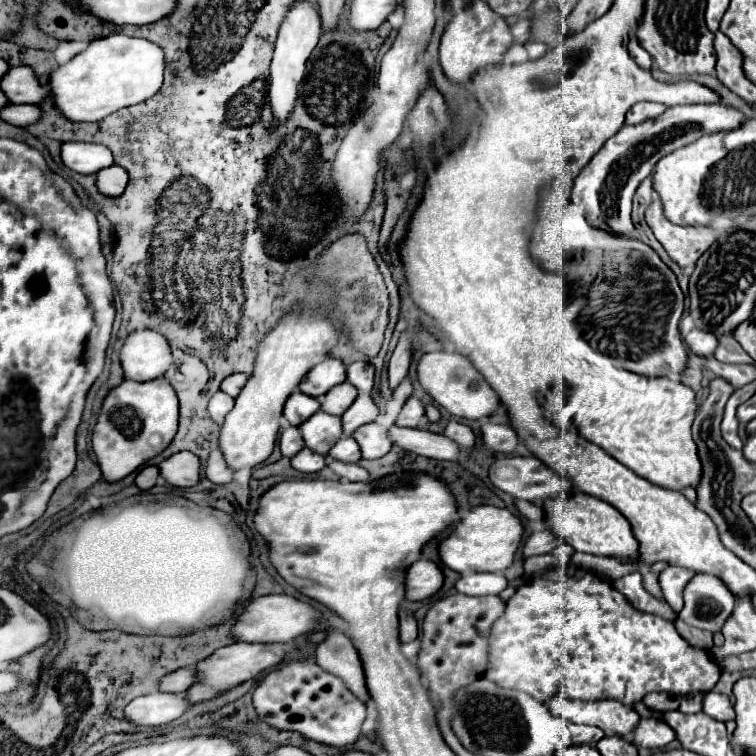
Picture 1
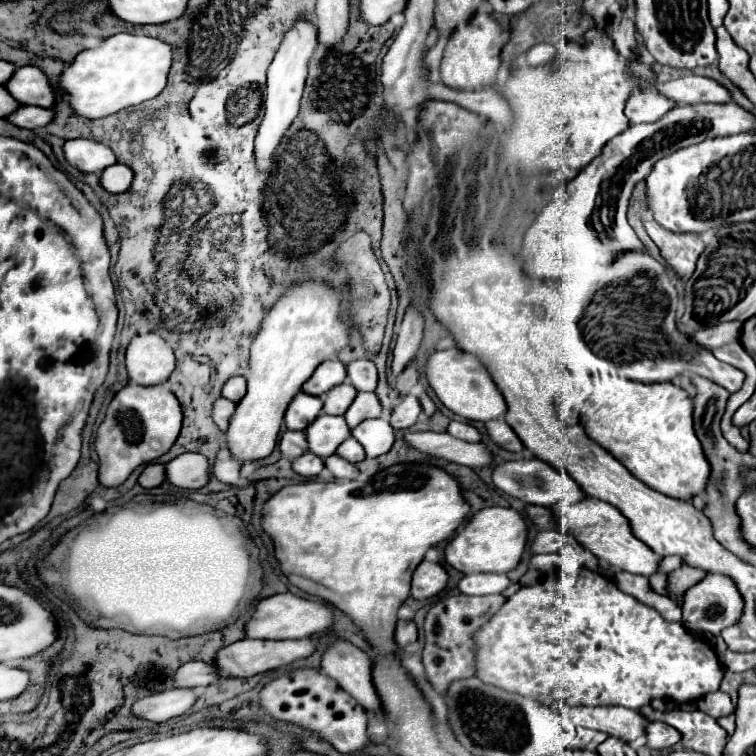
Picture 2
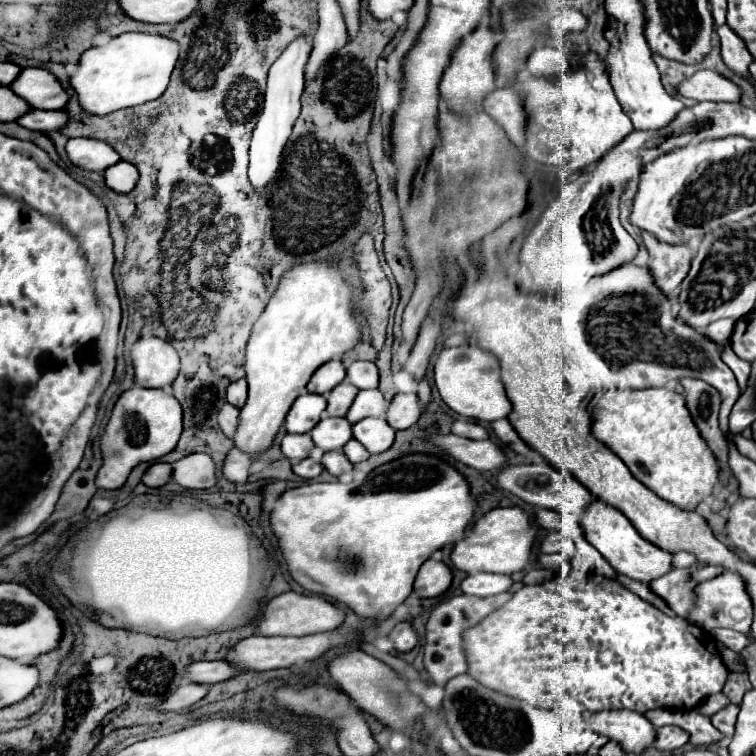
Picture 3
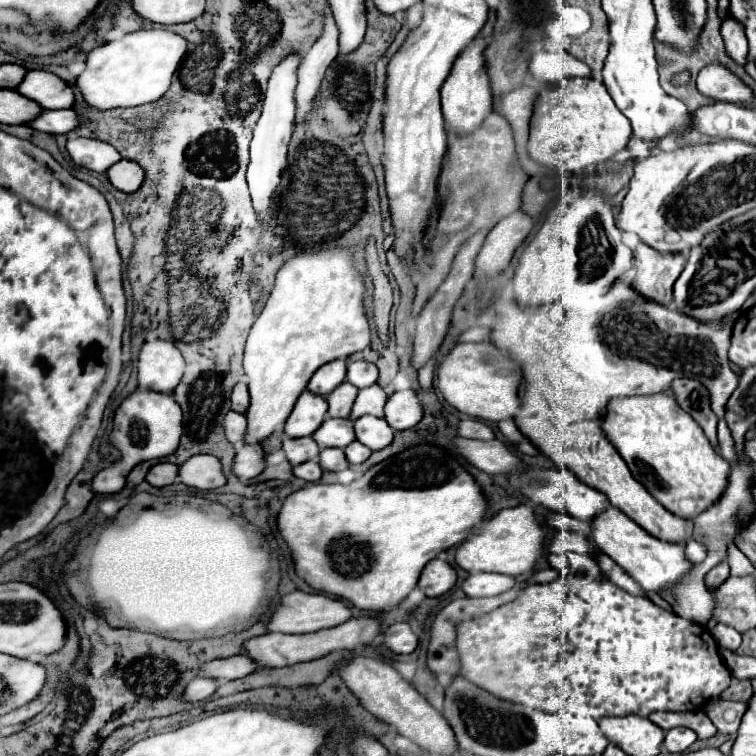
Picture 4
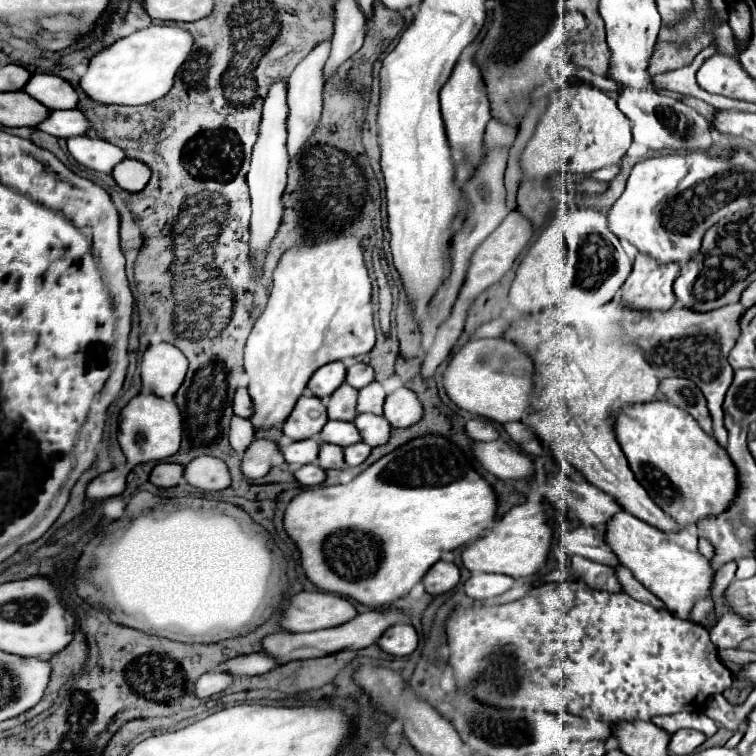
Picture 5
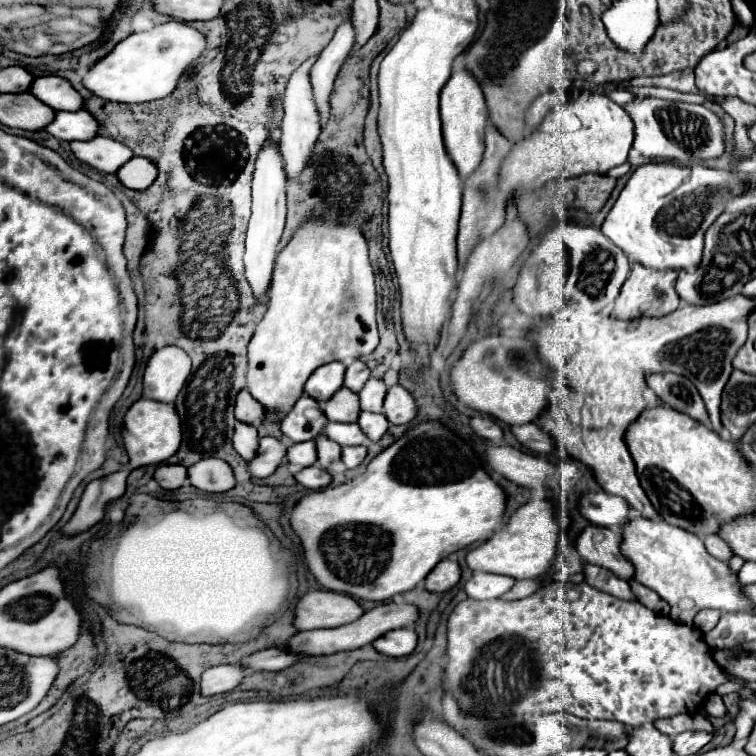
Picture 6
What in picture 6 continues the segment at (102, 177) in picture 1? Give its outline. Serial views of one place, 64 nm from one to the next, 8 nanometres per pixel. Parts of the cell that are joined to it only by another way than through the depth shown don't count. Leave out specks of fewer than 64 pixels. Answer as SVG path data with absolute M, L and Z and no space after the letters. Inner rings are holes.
M132 158L116 172L118 180L130 190L146 190L158 176L156 166L148 158Z

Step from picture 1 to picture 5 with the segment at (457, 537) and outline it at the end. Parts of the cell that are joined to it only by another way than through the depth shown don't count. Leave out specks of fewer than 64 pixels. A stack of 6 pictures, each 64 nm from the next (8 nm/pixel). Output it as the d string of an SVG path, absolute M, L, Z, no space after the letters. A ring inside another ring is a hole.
M538 500L526 502L530 504L514 508L516 514L514 510L508 510L498 522L494 522L492 530L486 536L476 538L462 550L462 564L470 572L498 572L512 578L524 578L532 576L546 564L554 540L554 530L542 516L542 506L538 504Z

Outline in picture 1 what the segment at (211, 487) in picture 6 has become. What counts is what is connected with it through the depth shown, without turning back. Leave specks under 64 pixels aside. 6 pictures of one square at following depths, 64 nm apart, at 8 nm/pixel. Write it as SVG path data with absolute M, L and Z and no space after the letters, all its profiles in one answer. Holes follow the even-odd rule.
M176 452L158 464L160 476L172 486L188 488L200 480L200 460L192 452Z

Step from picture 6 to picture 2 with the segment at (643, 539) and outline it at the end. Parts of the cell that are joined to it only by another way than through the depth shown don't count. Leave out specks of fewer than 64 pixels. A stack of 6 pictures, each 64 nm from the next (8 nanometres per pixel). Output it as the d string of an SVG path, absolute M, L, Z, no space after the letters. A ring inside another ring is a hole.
M584 496L584 500L576 502L568 508L562 508L560 504L556 504L556 508L552 508L552 512L558 520L568 518L568 530L570 530L572 538L578 542L578 546L592 552L600 560L600 564L618 568L624 572L632 572L632 574L642 574L642 576L652 576L658 570L658 562L662 558L658 554L654 554L644 542L640 542L630 532L628 518L622 516L618 512L618 508L614 508L612 504L602 502L598 498Z

